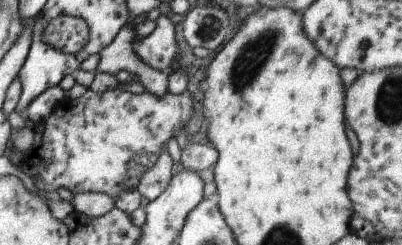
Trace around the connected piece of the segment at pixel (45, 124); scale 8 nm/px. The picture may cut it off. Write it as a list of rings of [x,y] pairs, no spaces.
[[[89,88],[78,98],[67,95],[57,103],[50,116],[33,125],[33,142],[30,148],[23,152],[22,164],[37,171],[32,180],[40,192],[56,191],[62,187],[70,190],[72,194],[104,193],[116,200],[123,193],[141,188],[141,178],[154,167],[162,147],[168,150],[168,141],[173,137],[176,139],[185,131],[196,100],[188,88],[176,94],[168,90],[168,94],[160,98],[148,90],[136,94],[120,88],[104,92],[95,92]]]

